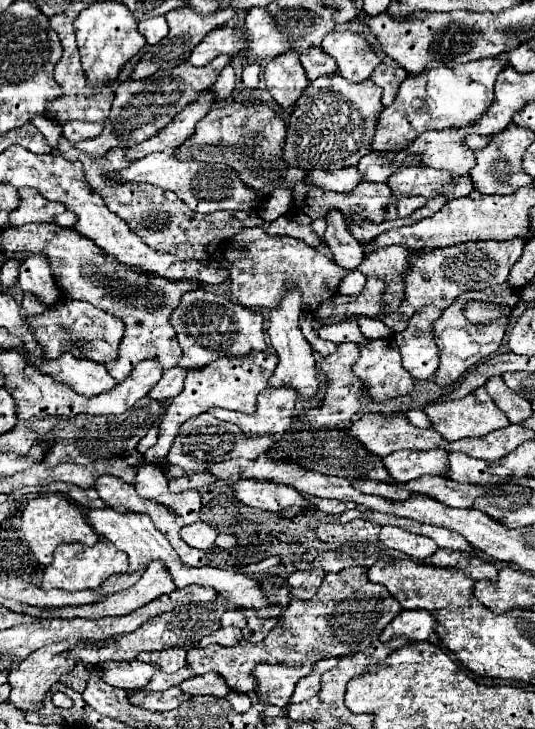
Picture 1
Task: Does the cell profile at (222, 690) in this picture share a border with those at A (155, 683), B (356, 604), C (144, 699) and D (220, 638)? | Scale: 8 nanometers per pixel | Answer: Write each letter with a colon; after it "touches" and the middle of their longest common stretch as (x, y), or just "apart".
A: touches (185, 680)
B: touches (217, 674)
C: touches (183, 691)
D: apart

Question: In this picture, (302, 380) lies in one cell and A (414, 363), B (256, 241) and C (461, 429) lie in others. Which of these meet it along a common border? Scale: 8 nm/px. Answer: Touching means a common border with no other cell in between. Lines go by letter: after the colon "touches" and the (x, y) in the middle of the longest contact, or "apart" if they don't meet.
A: apart
B: touches (283, 297)
C: apart

